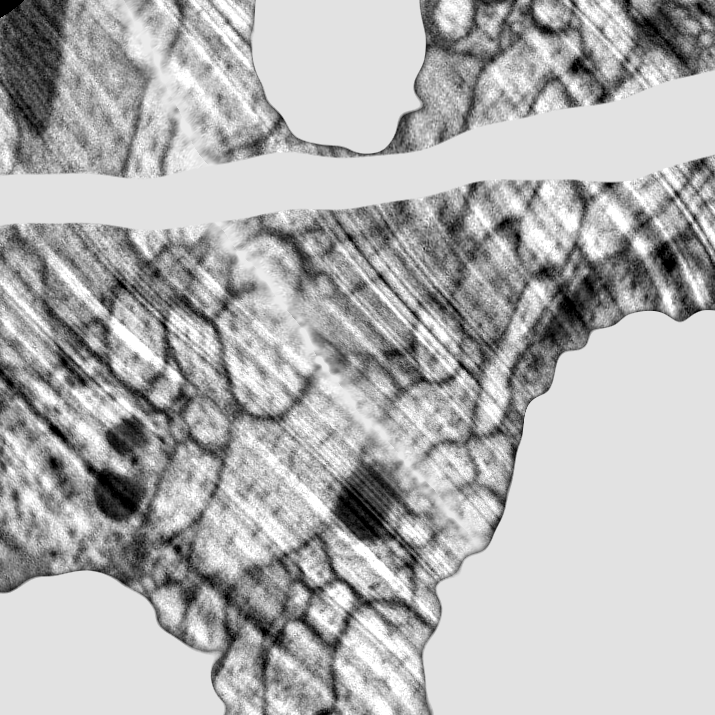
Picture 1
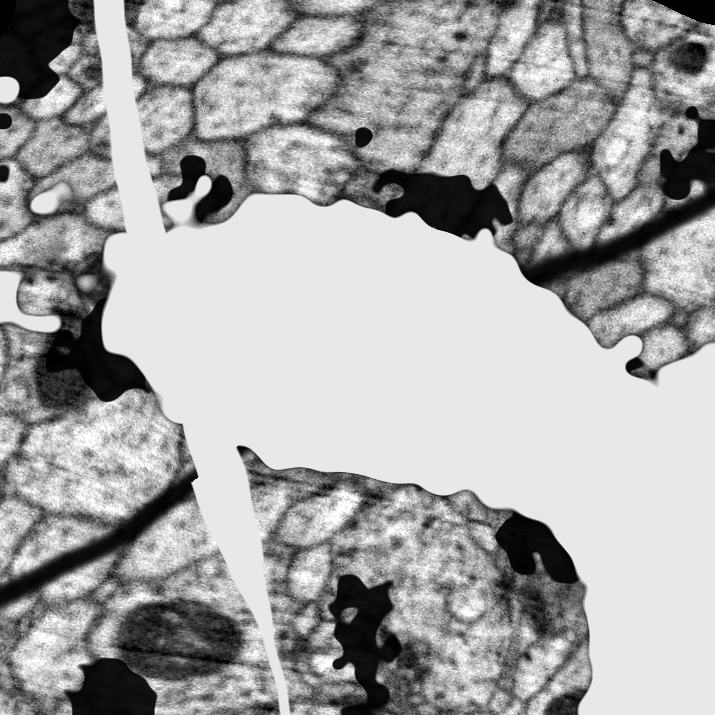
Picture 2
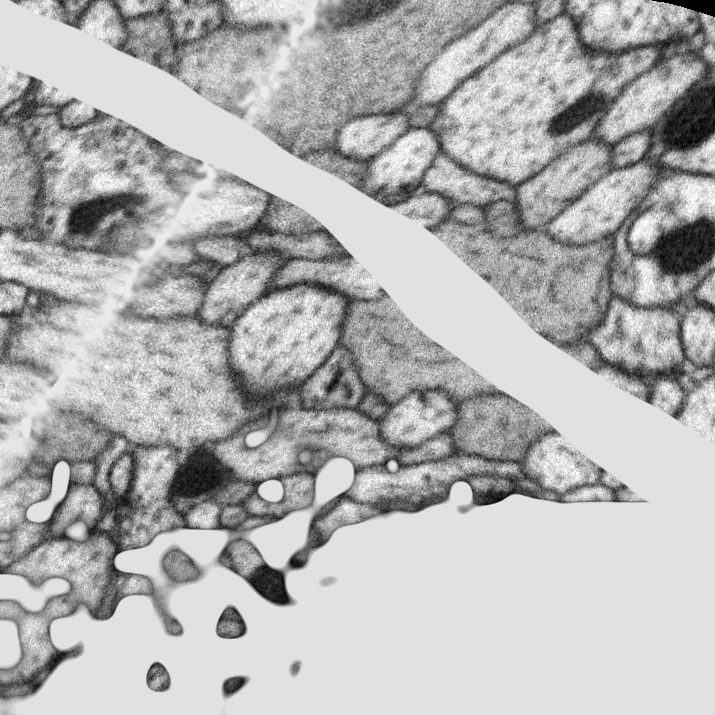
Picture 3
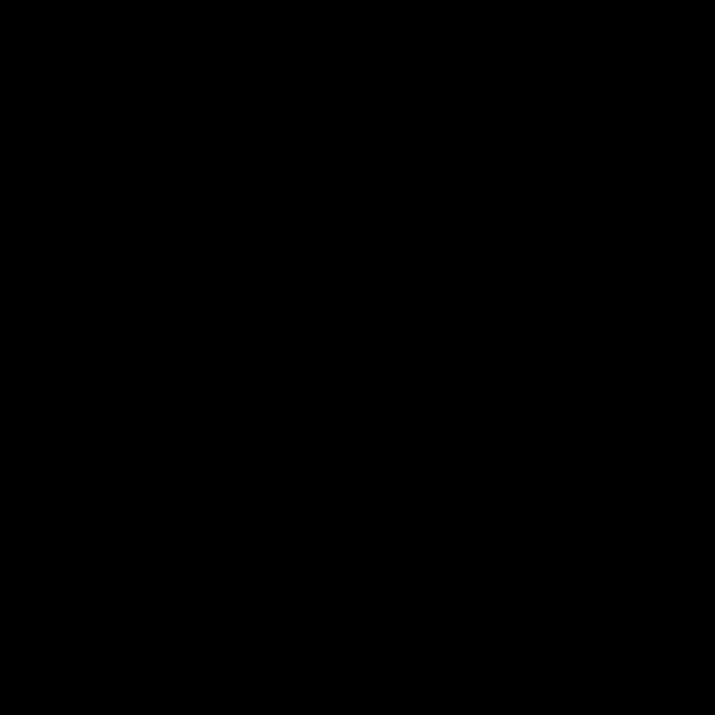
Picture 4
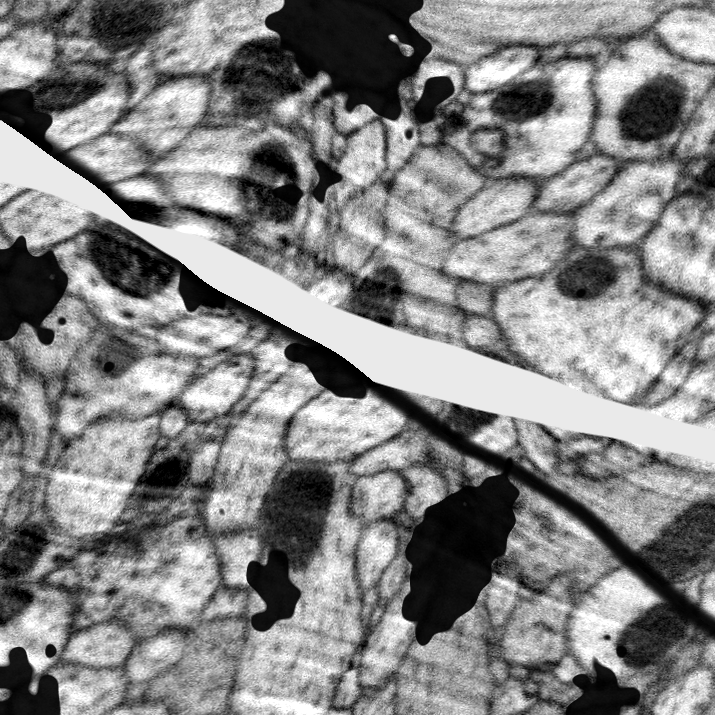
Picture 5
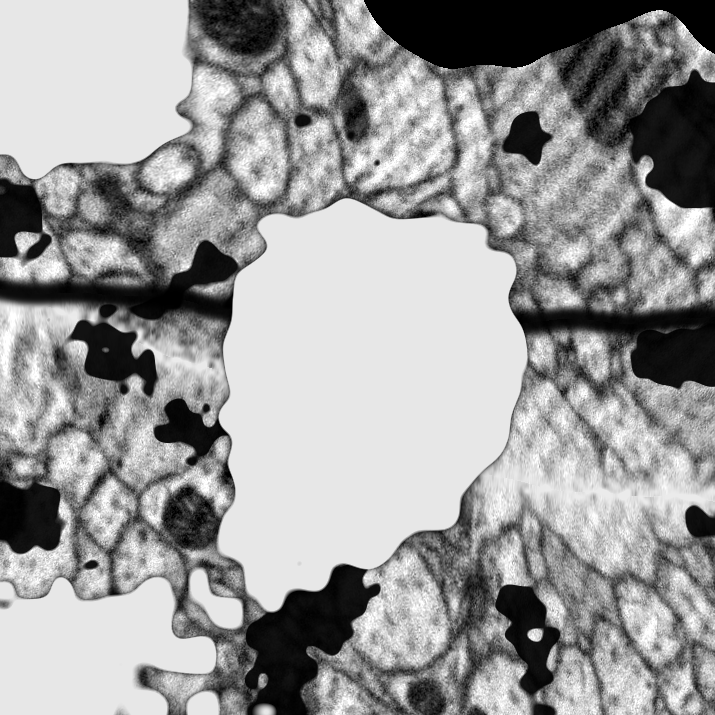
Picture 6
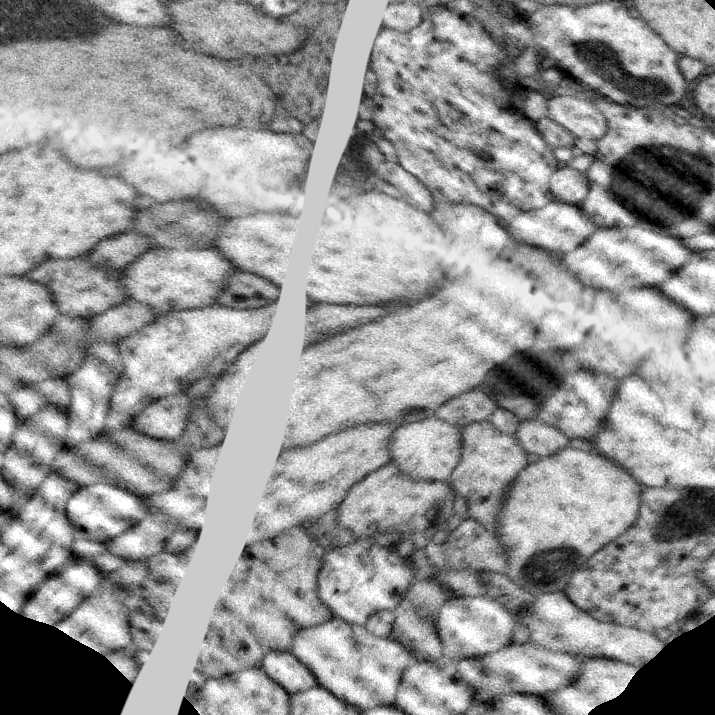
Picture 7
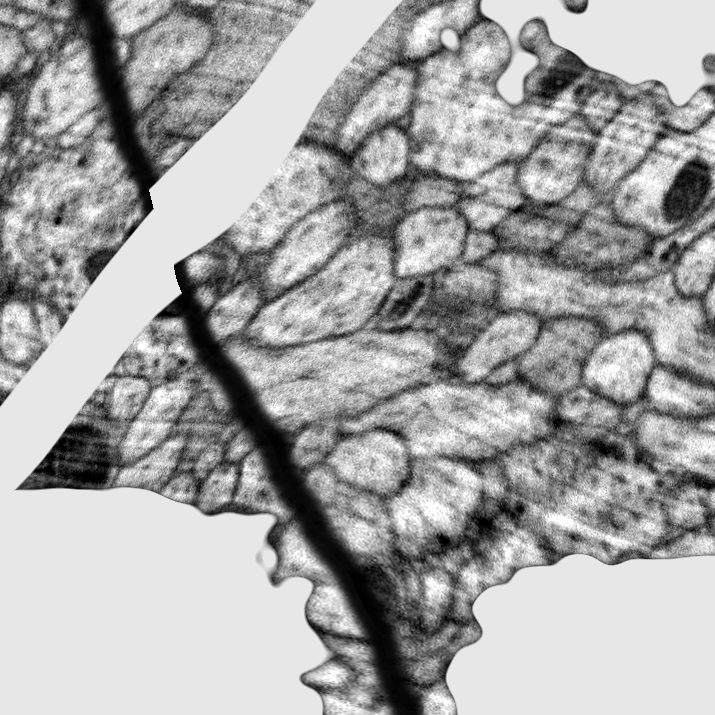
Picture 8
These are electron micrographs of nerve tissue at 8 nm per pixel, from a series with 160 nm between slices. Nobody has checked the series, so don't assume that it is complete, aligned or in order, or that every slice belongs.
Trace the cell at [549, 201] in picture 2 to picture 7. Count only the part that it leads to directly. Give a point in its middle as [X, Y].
[164, 418]

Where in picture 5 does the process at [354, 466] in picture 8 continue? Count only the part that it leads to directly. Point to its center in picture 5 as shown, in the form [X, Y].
[209, 397]

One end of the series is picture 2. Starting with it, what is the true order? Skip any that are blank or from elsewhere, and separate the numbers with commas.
2, 7, 8, 1, 3, 6, 5

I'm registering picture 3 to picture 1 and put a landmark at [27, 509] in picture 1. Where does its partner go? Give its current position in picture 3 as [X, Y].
[44, 161]

